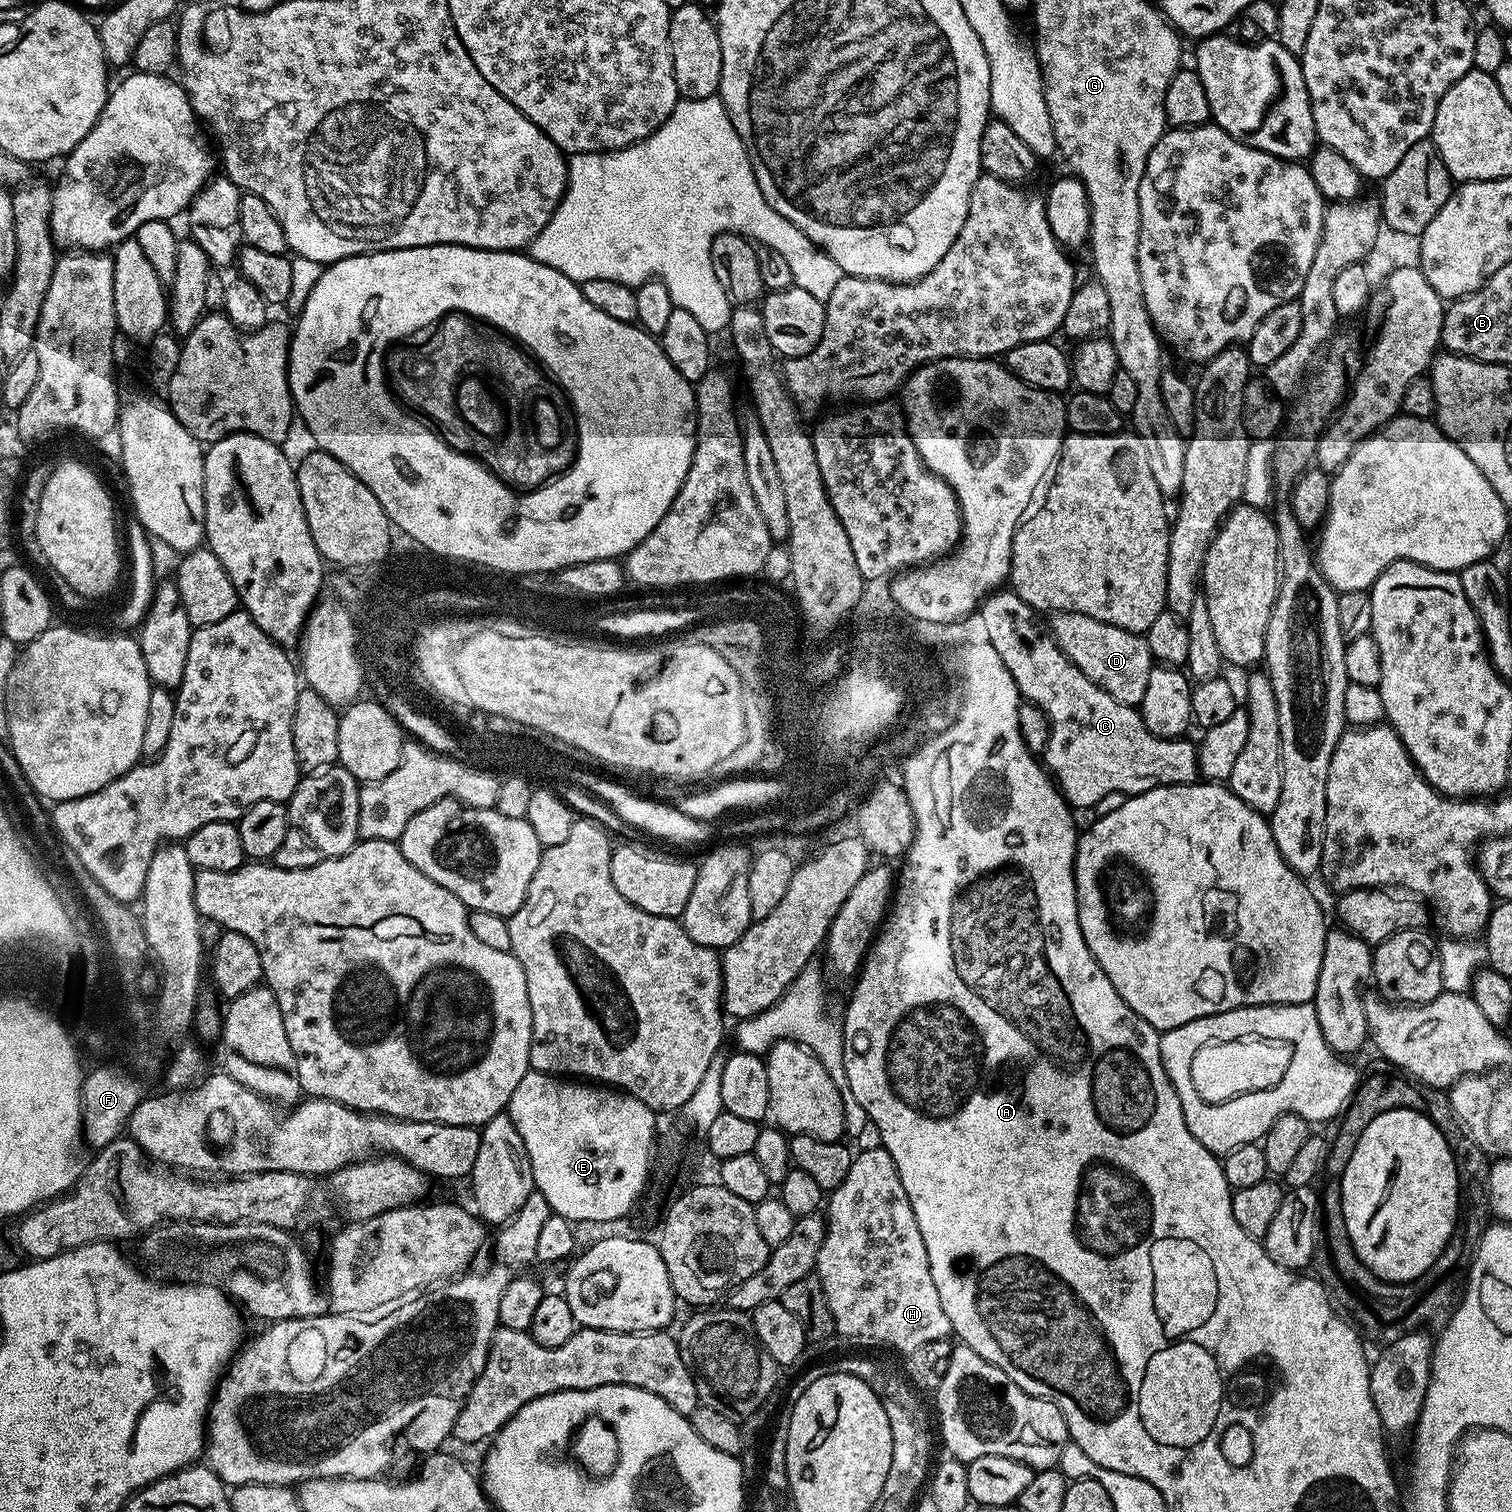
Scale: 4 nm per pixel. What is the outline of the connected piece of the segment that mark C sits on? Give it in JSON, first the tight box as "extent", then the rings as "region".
{"extent":[979,606,1200,809],"region":[[[1027,606],[1016,608],[988,608],[979,609],[980,624],[984,627],[986,643],[998,650],[998,658],[1010,670],[1014,682],[1018,686],[1021,697],[1025,701],[1033,700],[1044,711],[1048,719],[1048,745],[1044,748],[1042,763],[1048,769],[1056,782],[1056,787],[1064,795],[1073,809],[1092,808],[1095,804],[1104,804],[1107,795],[1114,791],[1124,791],[1129,796],[1136,796],[1139,792],[1149,792],[1161,786],[1171,784],[1194,784],[1200,776],[1198,762],[1198,748],[1188,738],[1163,740],[1161,736],[1150,734],[1142,722],[1139,711],[1131,704],[1118,702],[1106,690],[1102,690],[1078,666],[1074,666],[1062,654],[1060,647],[1051,635],[1036,629],[1033,609]]]}

